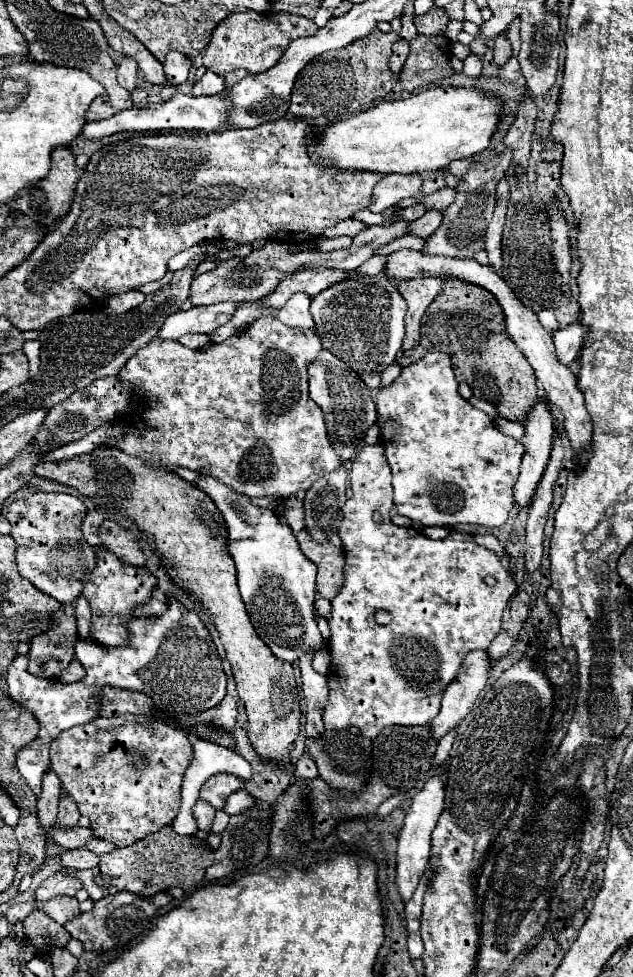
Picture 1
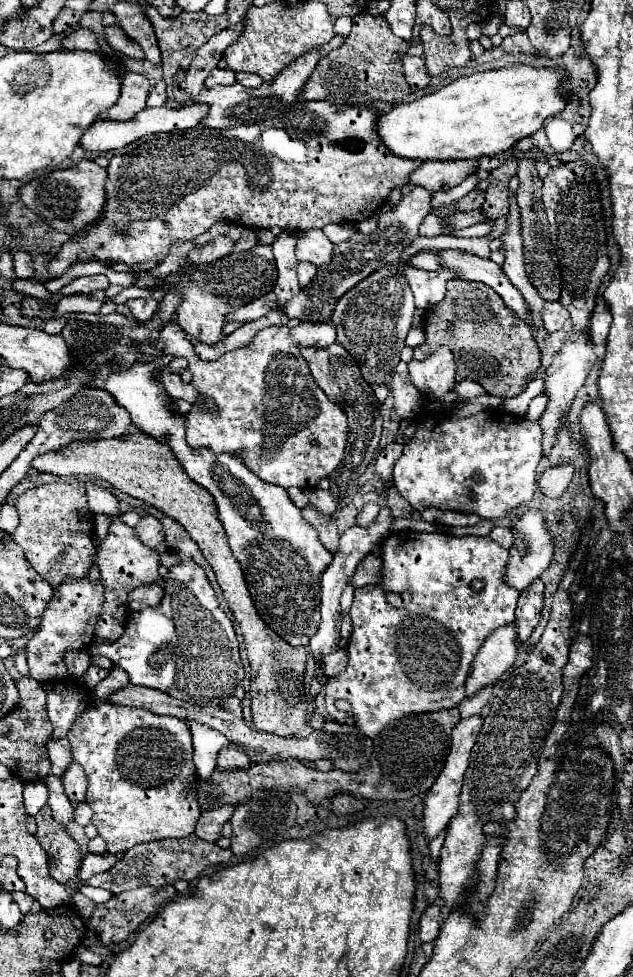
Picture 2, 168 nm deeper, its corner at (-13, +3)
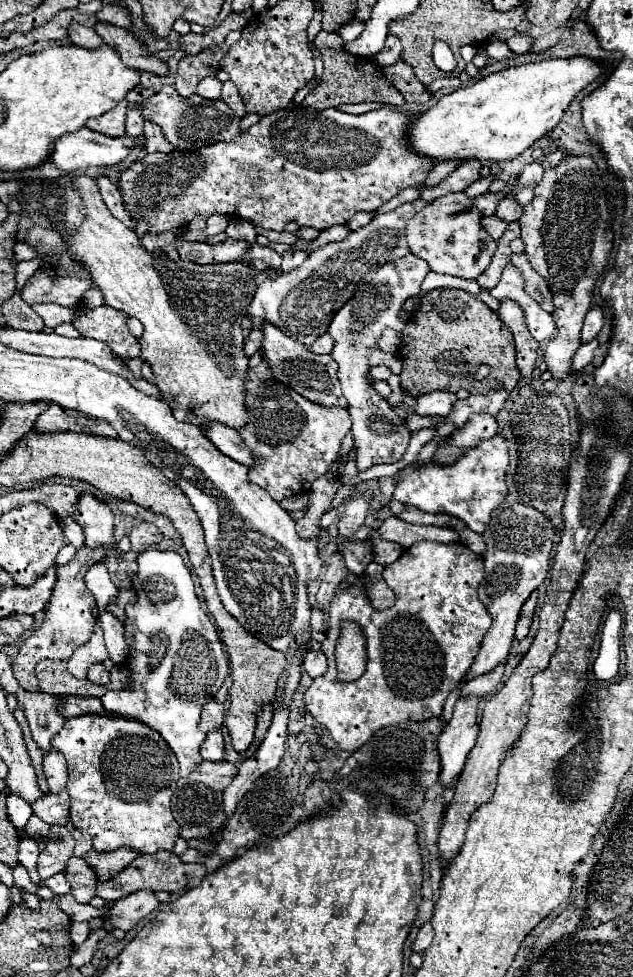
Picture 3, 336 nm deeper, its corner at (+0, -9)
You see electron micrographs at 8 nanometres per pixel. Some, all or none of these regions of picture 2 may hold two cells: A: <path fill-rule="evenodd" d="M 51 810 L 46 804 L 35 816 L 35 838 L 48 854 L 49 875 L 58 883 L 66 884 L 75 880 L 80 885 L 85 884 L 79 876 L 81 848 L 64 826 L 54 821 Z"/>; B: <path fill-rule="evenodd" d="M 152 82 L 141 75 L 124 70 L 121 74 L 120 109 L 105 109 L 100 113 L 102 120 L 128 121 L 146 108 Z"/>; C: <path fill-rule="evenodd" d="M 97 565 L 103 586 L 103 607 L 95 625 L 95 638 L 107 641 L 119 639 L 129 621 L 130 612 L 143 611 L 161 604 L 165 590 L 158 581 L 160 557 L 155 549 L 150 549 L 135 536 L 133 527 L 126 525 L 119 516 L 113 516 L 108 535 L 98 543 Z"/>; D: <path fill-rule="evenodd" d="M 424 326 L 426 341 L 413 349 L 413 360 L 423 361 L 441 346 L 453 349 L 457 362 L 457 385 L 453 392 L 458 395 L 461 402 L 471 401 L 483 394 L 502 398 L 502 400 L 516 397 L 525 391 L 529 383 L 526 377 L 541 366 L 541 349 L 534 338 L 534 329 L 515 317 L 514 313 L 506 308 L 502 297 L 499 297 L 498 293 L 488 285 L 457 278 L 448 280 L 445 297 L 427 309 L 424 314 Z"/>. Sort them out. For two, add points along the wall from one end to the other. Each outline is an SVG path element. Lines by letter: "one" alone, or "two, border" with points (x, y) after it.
A: one
B: one
C: two, border (156, 583), (135, 587), (128, 594), (128, 607), (130, 611)
D: two, border (457, 382), (463, 379), (475, 380), (485, 393)

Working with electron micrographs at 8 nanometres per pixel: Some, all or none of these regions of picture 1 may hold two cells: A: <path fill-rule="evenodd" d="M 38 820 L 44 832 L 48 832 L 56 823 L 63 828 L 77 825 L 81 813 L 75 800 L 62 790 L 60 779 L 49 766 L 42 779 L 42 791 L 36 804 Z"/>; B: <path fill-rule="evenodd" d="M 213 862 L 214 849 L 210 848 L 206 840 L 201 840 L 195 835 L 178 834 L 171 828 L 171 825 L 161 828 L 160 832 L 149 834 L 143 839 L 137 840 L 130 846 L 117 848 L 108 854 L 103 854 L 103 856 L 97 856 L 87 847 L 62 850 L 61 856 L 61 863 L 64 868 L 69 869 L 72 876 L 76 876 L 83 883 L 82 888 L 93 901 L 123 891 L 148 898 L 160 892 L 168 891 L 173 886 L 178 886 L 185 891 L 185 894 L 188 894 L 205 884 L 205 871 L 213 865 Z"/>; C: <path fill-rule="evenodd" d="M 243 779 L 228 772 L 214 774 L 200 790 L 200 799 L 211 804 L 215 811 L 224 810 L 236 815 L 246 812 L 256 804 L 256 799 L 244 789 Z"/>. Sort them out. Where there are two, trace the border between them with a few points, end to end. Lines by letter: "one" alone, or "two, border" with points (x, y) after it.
A: two, border (61, 788), (58, 805), (56, 822)
B: two, border (100, 856), (95, 867), (85, 869), (72, 868), (70, 870)
C: two, border (242, 788), (234, 791), (224, 801), (222, 809)

